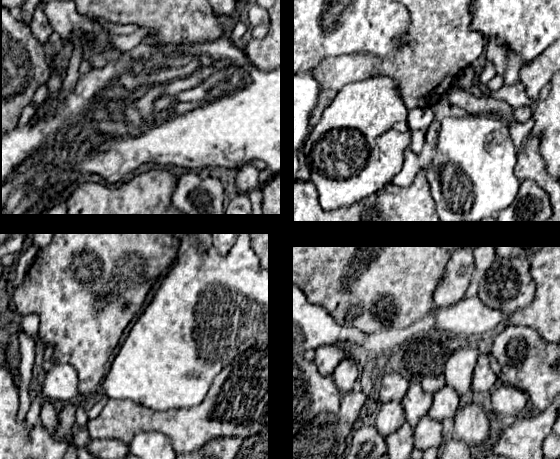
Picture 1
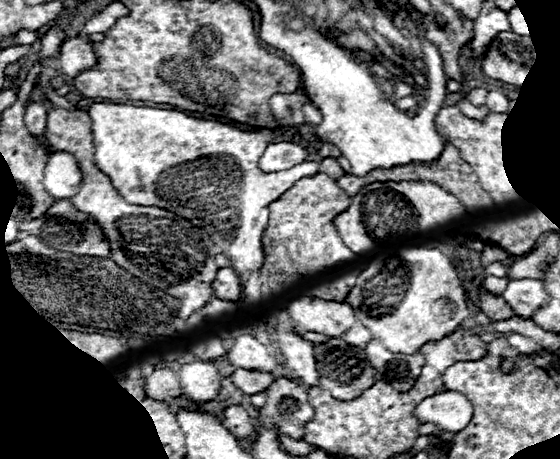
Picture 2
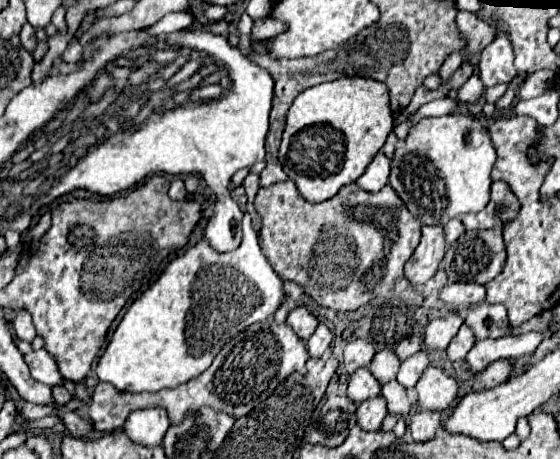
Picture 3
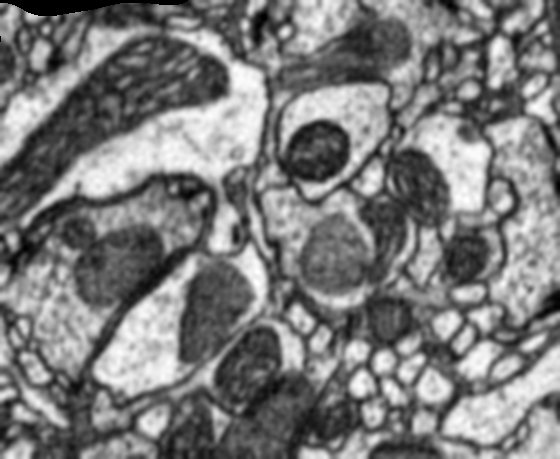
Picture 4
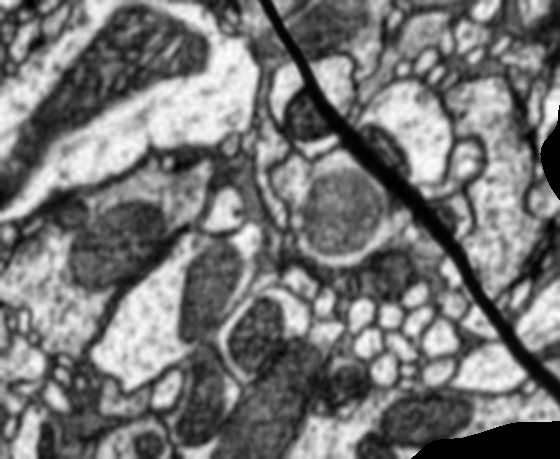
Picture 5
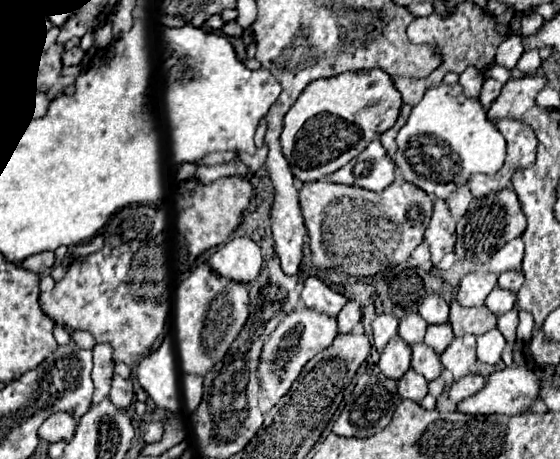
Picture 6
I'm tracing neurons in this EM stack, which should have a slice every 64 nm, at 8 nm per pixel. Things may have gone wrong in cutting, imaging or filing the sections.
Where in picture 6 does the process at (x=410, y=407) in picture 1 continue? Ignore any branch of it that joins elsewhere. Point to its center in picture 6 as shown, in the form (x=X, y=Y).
(x=413, y=329)

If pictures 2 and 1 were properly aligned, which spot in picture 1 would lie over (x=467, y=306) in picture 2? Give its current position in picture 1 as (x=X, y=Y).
(x=499, y=119)

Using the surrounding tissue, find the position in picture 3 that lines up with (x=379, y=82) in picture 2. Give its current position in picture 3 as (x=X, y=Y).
(x=201, y=102)

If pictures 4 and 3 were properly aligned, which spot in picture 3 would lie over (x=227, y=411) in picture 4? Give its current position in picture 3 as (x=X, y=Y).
(x=227, y=411)

